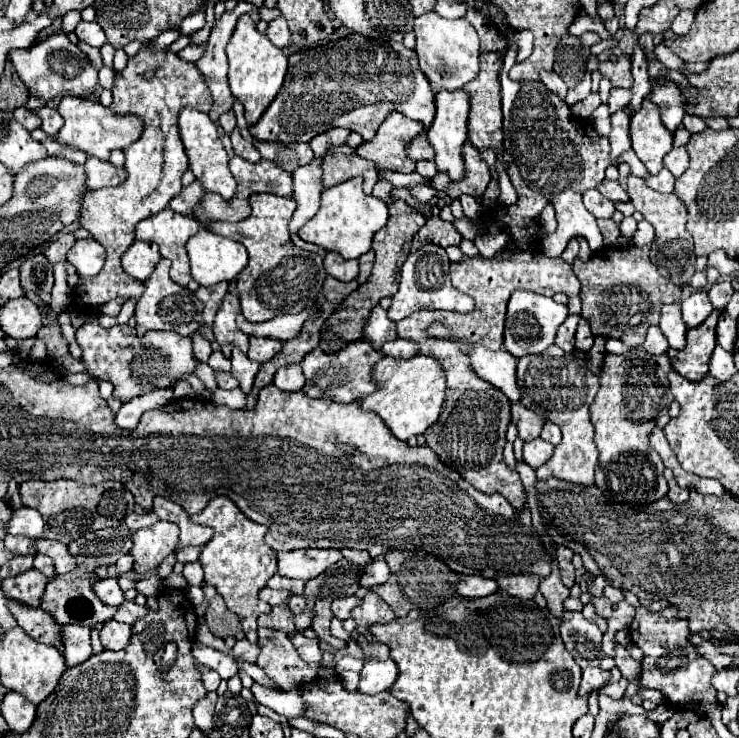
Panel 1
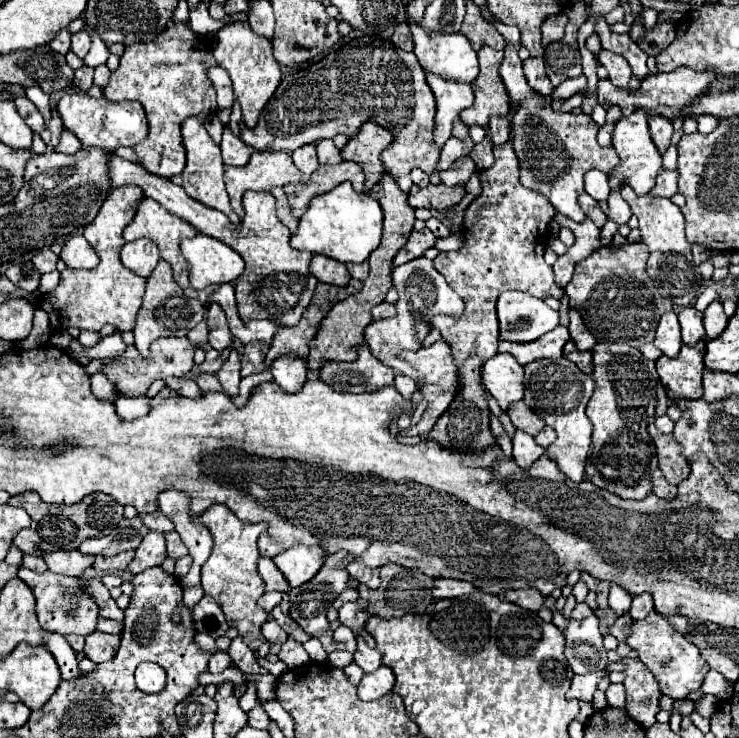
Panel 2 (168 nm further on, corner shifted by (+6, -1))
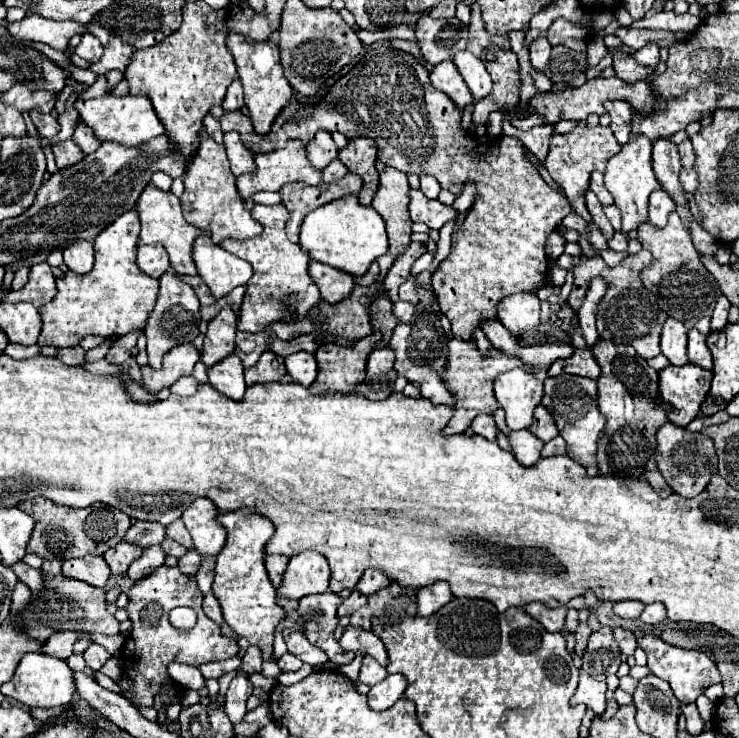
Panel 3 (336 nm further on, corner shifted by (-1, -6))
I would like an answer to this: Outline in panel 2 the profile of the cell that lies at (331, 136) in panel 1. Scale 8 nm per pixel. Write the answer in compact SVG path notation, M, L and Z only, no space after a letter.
M325 138L325 140L317 140L315 142L317 148L317 156L319 156L319 164L339 164L341 158L341 150L333 144L333 140Z

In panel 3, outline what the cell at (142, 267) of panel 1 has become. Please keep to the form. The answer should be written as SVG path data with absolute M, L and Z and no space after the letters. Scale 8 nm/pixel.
M140 245L136 261L138 261L138 267L154 279L160 279L170 265L168 253L162 245Z

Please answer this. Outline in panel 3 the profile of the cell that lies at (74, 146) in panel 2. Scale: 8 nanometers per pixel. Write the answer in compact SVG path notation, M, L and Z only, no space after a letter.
M82 123L76 127L76 131L74 131L74 135L72 135L72 141L74 141L84 153L94 153L94 151L102 145L102 141L96 141L92 129L84 127Z

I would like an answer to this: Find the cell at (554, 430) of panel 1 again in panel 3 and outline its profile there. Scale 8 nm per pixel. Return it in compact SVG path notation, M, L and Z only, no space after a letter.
M560 435L548 441L542 449L542 457L554 457L554 455L564 455L564 453L566 453L566 441Z

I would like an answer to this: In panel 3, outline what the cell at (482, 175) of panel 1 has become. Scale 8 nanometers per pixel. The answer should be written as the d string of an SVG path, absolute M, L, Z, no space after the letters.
M420 189L410 191L408 211L412 213L410 215L412 221L426 223L430 229L440 229L446 221L454 219L454 215L456 215L456 211L452 207L446 207L436 199L428 199Z

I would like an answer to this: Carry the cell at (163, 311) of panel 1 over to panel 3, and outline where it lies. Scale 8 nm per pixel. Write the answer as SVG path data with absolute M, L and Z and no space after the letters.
M166 273L160 277L160 293L156 299L156 307L148 319L148 325L144 327L144 335L148 339L148 359L150 359L150 367L160 369L162 367L162 355L168 353L172 347L180 345L180 343L188 343L194 341L198 331L198 323L200 323L200 303L198 297L194 293L194 289L186 283L180 281L180 277L176 273Z

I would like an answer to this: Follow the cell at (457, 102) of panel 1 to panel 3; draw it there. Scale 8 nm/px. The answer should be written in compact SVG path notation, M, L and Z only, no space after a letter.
M452 59L442 61L442 63L438 63L438 65L432 69L430 81L432 81L432 85L434 85L438 91L446 93L460 109L464 109L466 105L474 103L474 97L472 97L472 93L468 91L466 83L464 83L462 75L458 73L458 69L456 69L456 65L454 65Z

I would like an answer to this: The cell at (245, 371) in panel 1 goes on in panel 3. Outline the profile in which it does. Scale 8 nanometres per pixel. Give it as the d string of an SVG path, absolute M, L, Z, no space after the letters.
M230 355L224 361L212 365L208 369L208 377L210 377L210 385L220 393L224 393L226 397L234 401L240 401L244 397L246 391L244 367L236 355Z

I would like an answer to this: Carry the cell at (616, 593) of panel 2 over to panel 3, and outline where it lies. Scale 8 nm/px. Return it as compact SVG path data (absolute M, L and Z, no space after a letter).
M640 601L614 603L614 613L622 619L638 619L642 611L644 611L644 603L640 603Z

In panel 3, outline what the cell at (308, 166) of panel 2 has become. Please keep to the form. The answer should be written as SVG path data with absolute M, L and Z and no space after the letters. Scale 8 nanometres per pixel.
M318 131L316 137L308 143L308 159L316 169L324 169L338 155L338 147L328 131Z

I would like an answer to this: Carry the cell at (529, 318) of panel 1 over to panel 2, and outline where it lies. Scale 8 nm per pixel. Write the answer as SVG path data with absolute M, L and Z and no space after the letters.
M507 290L497 300L501 338L517 344L533 342L559 326L559 312L527 292Z

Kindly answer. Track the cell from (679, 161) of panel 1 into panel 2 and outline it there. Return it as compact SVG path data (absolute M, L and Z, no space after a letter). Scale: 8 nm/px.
M663 168L657 176L657 184L653 186L653 194L655 196L665 196L665 198L671 198L673 194L677 194L677 176L679 172L677 170L667 170Z

